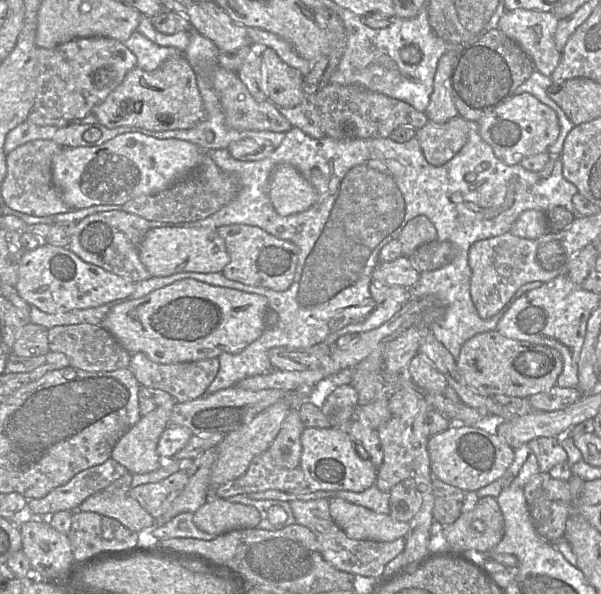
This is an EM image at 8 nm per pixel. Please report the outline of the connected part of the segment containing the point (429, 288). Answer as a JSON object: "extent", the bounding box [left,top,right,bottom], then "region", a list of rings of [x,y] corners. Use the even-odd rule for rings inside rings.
{"extent":[30,121,581,394],"region":[[[467,121],[467,125],[466,144],[441,166],[433,166],[426,161],[415,136],[403,143],[390,138],[336,140],[324,136],[314,139],[294,126],[285,133],[280,145],[262,160],[240,161],[228,149],[205,150],[205,156],[236,179],[238,191],[235,197],[205,219],[180,223],[149,221],[150,228],[217,229],[225,225],[243,224],[259,227],[276,238],[290,241],[298,247],[299,254],[294,280],[287,290],[275,291],[246,285],[227,279],[221,272],[181,272],[138,282],[135,284],[135,291],[126,297],[127,300],[118,299],[99,307],[48,314],[31,306],[30,323],[47,329],[81,323],[100,325],[116,305],[139,299],[154,290],[188,278],[264,296],[269,301],[269,307],[278,313],[277,325],[266,329],[241,352],[222,353],[218,356],[219,371],[205,393],[212,394],[232,387],[244,378],[273,370],[268,356],[273,347],[309,348],[324,342],[331,333],[364,320],[376,306],[370,292],[370,283],[372,273],[380,263],[381,248],[396,239],[409,220],[425,215],[436,228],[437,240],[454,243],[459,253],[450,264],[440,269],[420,272],[418,281],[409,289],[410,298],[434,295],[444,305],[444,318],[433,323],[429,331],[457,359],[467,340],[476,334],[496,330],[499,320],[515,300],[543,284],[533,281],[522,285],[497,314],[489,319],[482,319],[470,296],[472,271],[468,257],[471,245],[509,232],[525,210],[545,212],[550,207],[561,206],[572,212],[575,218],[581,216],[572,203],[572,197],[578,189],[563,177],[560,157],[555,160],[551,174],[540,180],[537,172],[525,169],[520,163],[503,163],[481,138],[478,123]],[[280,164],[295,167],[315,188],[317,200],[307,210],[281,216],[274,209],[269,196],[270,176]]]}

